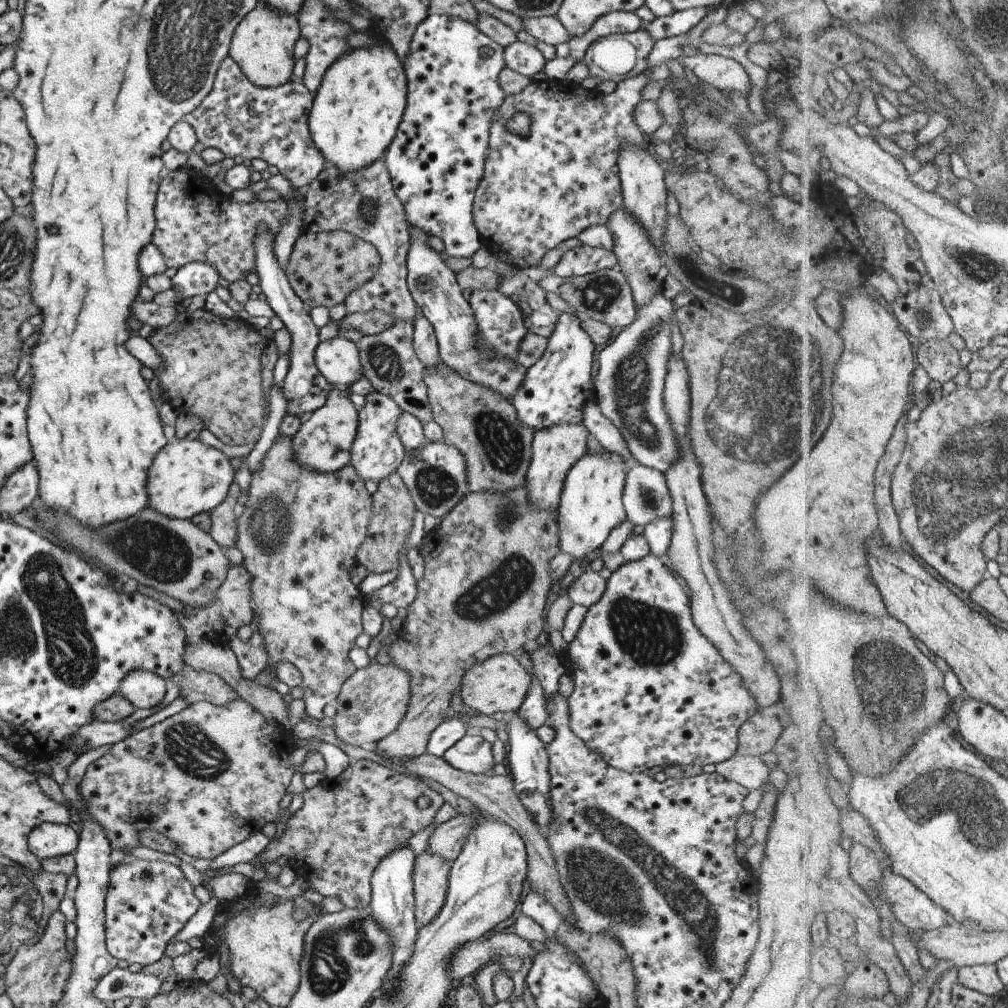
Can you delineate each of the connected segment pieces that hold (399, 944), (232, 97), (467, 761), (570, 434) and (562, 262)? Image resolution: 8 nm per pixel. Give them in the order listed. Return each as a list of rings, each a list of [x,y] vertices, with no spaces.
[[[409,845],[397,847],[377,863],[370,878],[370,903],[368,910],[372,919],[392,938],[391,966],[388,968],[379,994],[394,991],[398,974],[410,959],[416,939],[417,924],[414,918],[414,894],[412,891],[412,872],[414,869],[414,855]]]
[[[227,56],[216,70],[207,96],[197,105],[197,108],[182,116],[182,120],[193,128],[196,140],[201,142],[205,148],[216,148],[223,153],[224,157],[236,161],[261,158],[269,166],[275,166],[293,189],[304,190],[326,166],[322,154],[315,148],[308,131],[307,117],[312,105],[312,97],[313,94],[297,80],[287,80],[277,87],[263,89],[256,87],[247,80],[231,57]]]
[[[463,735],[443,752],[441,758],[453,768],[474,775],[481,774],[494,765],[491,744],[481,735]]]
[[[557,423],[532,433],[530,461],[524,478],[532,505],[547,512],[556,510],[565,475],[572,464],[586,452],[588,434],[582,423]]]
[[[581,245],[566,251],[553,268],[553,272],[557,277],[580,277],[611,268],[615,264],[616,256],[613,252],[589,245]]]

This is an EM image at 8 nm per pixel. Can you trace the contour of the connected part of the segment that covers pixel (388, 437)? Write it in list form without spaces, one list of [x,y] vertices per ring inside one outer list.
[[[369,393],[364,399],[363,408],[358,410],[357,432],[350,446],[348,464],[364,481],[379,482],[395,471],[403,460],[405,450],[396,433],[396,420],[402,415],[402,410],[390,396],[381,393]]]

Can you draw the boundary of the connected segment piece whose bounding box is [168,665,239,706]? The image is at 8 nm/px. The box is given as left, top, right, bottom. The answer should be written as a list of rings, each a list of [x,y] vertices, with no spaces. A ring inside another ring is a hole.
[[[187,665],[173,675],[168,684],[177,685],[180,689],[179,696],[189,703],[207,701],[221,706],[239,698],[238,694],[217,675],[196,671]]]

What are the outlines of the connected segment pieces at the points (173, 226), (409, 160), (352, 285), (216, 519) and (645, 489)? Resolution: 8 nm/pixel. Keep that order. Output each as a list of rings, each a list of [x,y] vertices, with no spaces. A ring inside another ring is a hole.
[[[183,166],[170,171],[167,170],[165,177],[162,178],[160,180],[160,183],[158,184],[158,191],[156,192],[156,201],[154,206],[154,217],[156,223],[152,234],[151,242],[155,245],[155,248],[157,248],[157,250],[159,250],[159,252],[162,254],[166,268],[173,268],[173,270],[177,270],[178,268],[181,268],[183,265],[195,261],[200,263],[207,263],[209,266],[214,267],[222,283],[228,284],[235,280],[244,280],[247,274],[255,273],[253,239],[254,236],[256,235],[257,227],[259,226],[264,227],[270,235],[273,235],[274,239],[274,236],[279,232],[281,224],[287,215],[288,215],[288,204],[286,203],[286,200],[282,197],[277,198],[277,200],[267,202],[257,200],[253,200],[253,202],[236,202],[233,201],[233,199],[230,198],[230,196],[223,195],[218,190],[211,187],[209,181],[205,179],[200,180],[198,171]]]
[[[427,14],[416,26],[402,60],[406,76],[406,105],[381,158],[393,192],[403,206],[408,226],[420,229],[427,236],[437,236],[443,242],[442,255],[445,258],[469,259],[482,245],[473,224],[472,200],[475,187],[484,173],[490,122],[506,97],[498,83],[498,74],[505,67],[502,49],[471,23],[444,14]]]
[[[347,231],[327,232],[327,256],[315,256],[313,264],[305,260],[305,256],[295,256],[295,248],[292,248],[288,258],[286,270],[291,270],[291,278],[288,279],[290,287],[298,296],[298,299],[309,309],[314,306],[326,306],[330,309],[344,301],[344,298],[355,290],[360,284],[367,282],[377,272],[378,257],[377,251],[372,244],[349,234]],[[295,268],[313,268],[311,278],[295,278]]]
[[[232,480],[221,504],[218,504],[213,510],[208,512],[211,517],[209,536],[221,548],[235,547],[238,539],[235,517],[238,503],[235,500],[237,500],[239,492],[241,490],[239,490],[237,482]]]
[[[632,463],[628,466],[621,500],[626,519],[637,526],[672,514],[663,473],[645,465]]]

